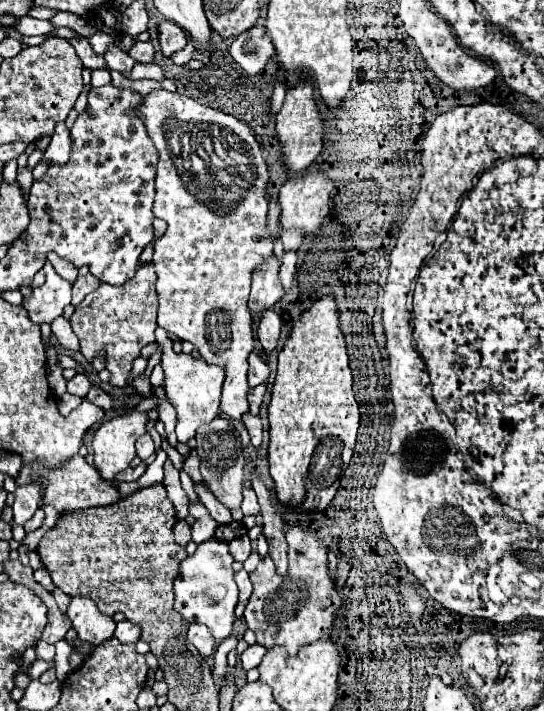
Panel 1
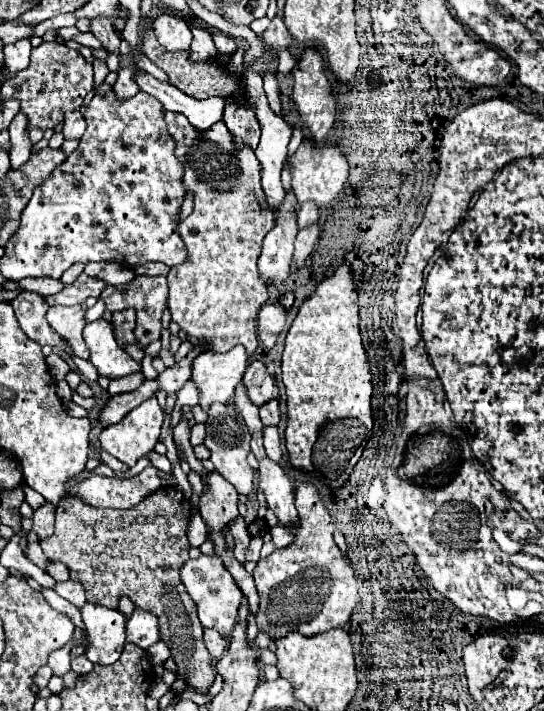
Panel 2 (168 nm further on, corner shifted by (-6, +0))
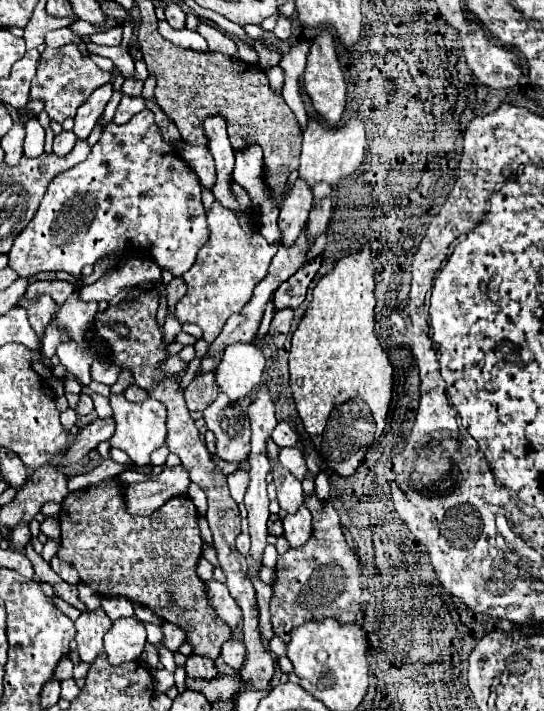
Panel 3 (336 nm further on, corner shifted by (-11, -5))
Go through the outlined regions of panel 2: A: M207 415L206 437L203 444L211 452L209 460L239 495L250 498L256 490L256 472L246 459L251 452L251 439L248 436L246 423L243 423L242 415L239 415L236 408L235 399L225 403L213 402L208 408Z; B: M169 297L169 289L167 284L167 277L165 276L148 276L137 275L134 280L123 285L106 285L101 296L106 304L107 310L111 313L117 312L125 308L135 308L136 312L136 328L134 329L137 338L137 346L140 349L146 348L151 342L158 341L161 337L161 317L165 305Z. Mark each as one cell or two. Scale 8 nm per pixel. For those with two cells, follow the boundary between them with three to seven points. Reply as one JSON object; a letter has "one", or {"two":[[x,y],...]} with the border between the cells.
{"A":"one","B":"one"}

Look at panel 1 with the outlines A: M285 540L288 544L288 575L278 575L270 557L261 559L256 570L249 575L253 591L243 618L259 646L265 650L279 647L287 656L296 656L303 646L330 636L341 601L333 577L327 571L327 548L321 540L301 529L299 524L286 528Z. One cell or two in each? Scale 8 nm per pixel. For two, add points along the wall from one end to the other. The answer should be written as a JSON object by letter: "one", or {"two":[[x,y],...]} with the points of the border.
{"A":"one"}

